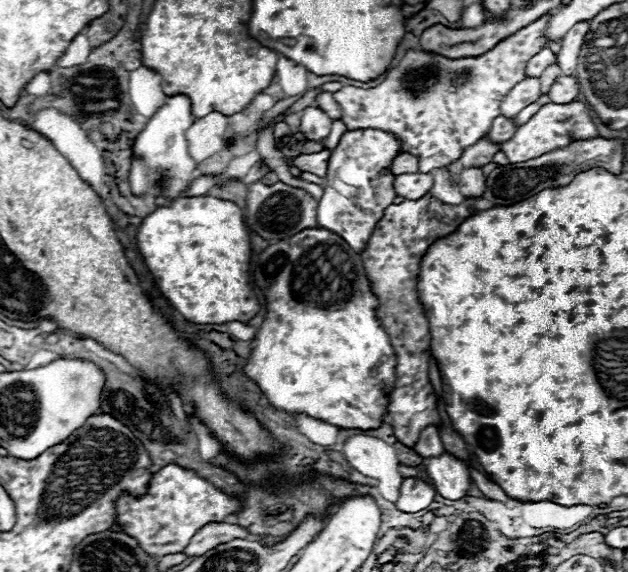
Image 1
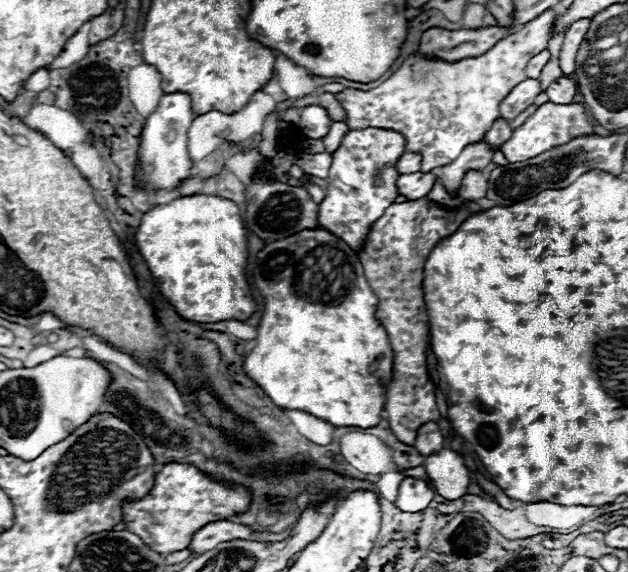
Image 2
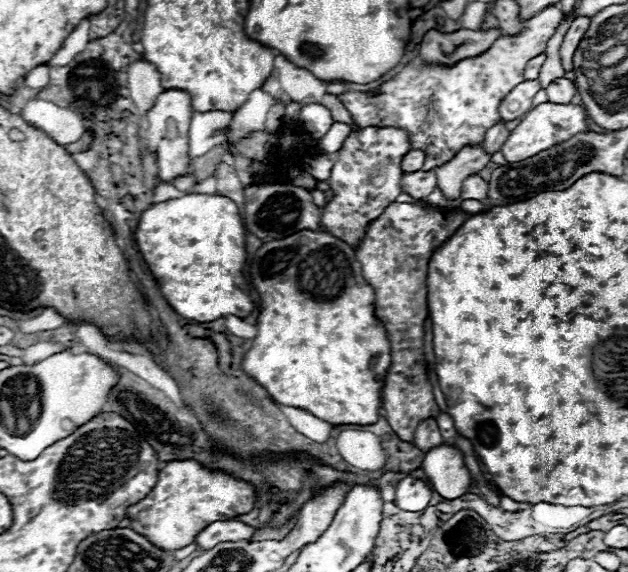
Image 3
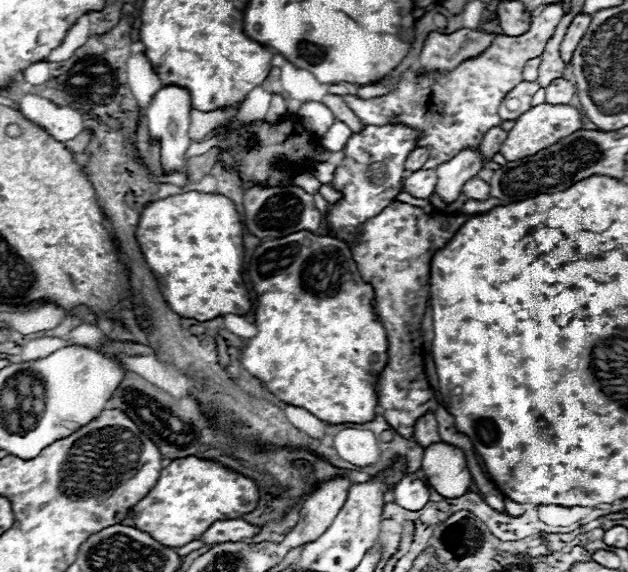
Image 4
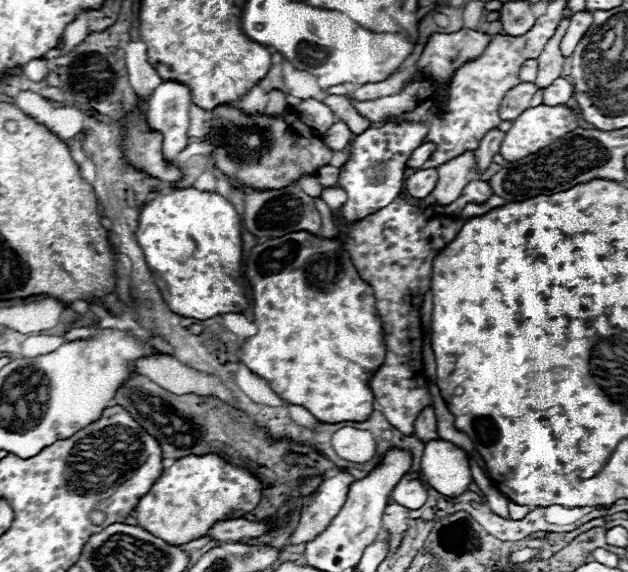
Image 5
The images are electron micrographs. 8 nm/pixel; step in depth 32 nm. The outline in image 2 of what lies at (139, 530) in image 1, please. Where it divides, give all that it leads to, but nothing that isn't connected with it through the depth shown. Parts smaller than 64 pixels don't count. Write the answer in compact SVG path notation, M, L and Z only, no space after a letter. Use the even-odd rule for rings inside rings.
M170 462L156 474L152 490L142 500L124 504L122 512L130 532L138 534L152 550L170 554L190 546L196 530L204 528L208 522L226 520L246 512L250 508L250 500L252 494L242 484L216 482L212 476L200 472L192 464Z

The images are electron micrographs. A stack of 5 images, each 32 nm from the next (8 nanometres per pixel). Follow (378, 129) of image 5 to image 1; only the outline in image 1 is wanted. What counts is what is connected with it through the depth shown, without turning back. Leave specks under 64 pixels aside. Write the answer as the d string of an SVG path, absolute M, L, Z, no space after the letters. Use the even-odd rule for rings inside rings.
M366 128L346 132L336 150L332 150L324 196L318 204L318 226L342 236L356 252L364 250L376 222L398 196L394 190L396 176L390 166L392 158L400 154L400 146L402 142L394 134ZM362 208L368 208L370 214L364 214Z

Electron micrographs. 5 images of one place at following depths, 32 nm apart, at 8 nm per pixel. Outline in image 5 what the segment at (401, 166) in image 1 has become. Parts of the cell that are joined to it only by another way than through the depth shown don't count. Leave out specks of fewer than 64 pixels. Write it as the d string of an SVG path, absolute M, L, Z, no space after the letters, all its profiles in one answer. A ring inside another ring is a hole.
M426 142L426 144L418 146L418 148L412 152L412 156L410 156L410 160L408 160L408 166L420 168L420 166L430 158L430 154L432 154L434 150L436 150L436 144L432 144L432 142Z

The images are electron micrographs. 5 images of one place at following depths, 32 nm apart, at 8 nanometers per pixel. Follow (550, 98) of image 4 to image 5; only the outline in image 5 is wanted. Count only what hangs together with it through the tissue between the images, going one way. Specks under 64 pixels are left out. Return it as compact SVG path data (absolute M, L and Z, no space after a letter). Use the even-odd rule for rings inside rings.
M556 78L550 86L544 88L544 102L546 106L558 106L558 104L566 104L572 98L572 84L564 78Z

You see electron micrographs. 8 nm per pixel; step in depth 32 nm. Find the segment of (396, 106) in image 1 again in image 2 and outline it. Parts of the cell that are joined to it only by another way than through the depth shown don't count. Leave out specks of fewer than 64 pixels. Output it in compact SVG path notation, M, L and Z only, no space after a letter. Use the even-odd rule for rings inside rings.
M546 10L544 14L540 14L538 18L534 18L532 22L524 24L518 32L508 34L506 38L502 38L500 42L496 42L496 46L492 46L486 54L476 56L476 58L464 58L458 62L442 62L442 60L426 60L422 56L410 56L408 60L402 62L402 66L388 78L384 80L378 88L374 90L354 90L354 88L346 88L344 92L338 92L336 98L338 102L344 106L348 120L346 124L350 128L402 128L402 134L406 130L412 130L412 136L408 138L408 150L410 152L420 152L422 154L422 172L430 172L432 168L440 168L446 166L448 162L452 162L466 146L482 142L484 134L492 128L492 122L496 122L496 118L500 118L500 102L506 98L506 94L520 84L522 80L526 80L524 68L528 64L528 60L536 54L540 54L540 50L546 50L548 40L552 36L552 26L554 20L558 18L558 12Z

